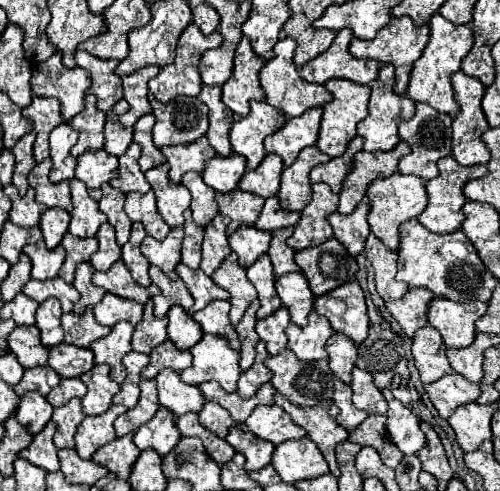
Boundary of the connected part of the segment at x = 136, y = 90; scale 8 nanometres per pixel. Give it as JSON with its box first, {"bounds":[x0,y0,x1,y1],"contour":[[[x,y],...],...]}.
{"bounds":[119,67,159,127],"contour":[[[145,67],[131,75],[125,75],[123,81],[123,97],[129,103],[129,111],[125,115],[119,115],[119,123],[125,127],[133,127],[139,117],[145,113],[151,113],[149,101],[147,101],[147,81],[153,79],[159,73],[157,67]]]}

